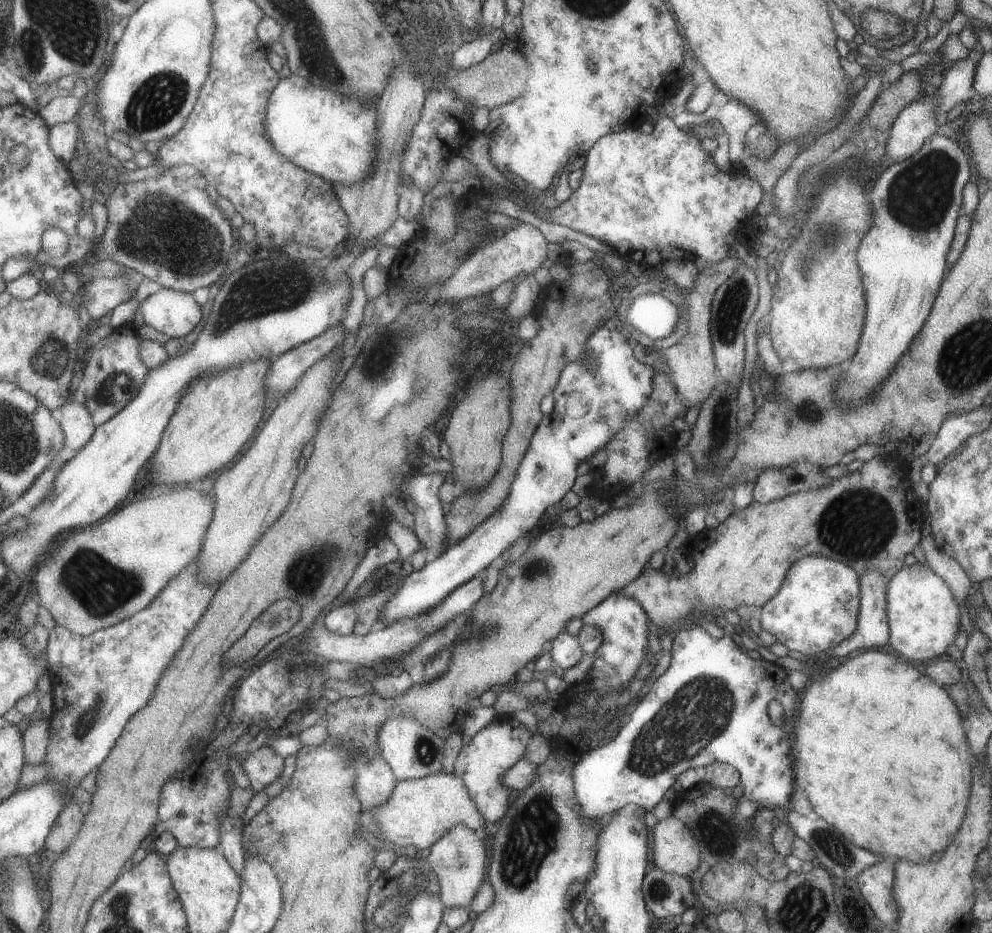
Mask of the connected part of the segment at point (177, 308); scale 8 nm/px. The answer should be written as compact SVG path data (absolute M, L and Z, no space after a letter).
M162 287L158 292L147 297L141 303L141 306L142 310L144 310L147 324L167 334L170 339L184 338L192 334L198 328L198 324L202 324L202 320L204 320L202 305L198 302L195 293Z

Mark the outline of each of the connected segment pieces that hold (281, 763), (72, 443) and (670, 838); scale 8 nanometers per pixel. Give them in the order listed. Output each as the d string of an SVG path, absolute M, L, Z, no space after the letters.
M266 747L253 752L243 766L254 788L261 793L266 792L268 786L272 786L278 778L282 778L286 770L286 758L274 748Z
M75 398L70 399L62 408L63 421L67 434L68 452L80 452L86 448L97 434L98 424L87 403L80 403Z
M667 817L654 827L654 862L664 872L689 877L700 866L700 850L692 829L678 818Z

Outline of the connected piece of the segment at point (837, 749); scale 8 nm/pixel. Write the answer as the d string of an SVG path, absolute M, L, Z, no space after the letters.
M865 649L855 654L854 658L843 659L841 665L830 670L826 676L815 676L808 685L800 691L800 710L798 722L794 726L794 734L790 738L792 758L794 758L795 788L804 790L817 817L826 820L834 826L852 844L869 850L884 859L906 860L914 864L926 864L936 860L946 852L946 848L966 818L966 809L971 795L971 774L975 758L971 753L968 734L963 732L963 717L954 700L945 687L938 686L930 676L920 673L912 664L892 656L882 650Z

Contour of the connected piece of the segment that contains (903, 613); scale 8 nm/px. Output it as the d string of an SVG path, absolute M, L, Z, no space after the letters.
M919 559L912 565L902 567L902 570L898 570L890 579L886 585L886 612L890 628L890 646L908 660L920 660L925 664L935 658L946 657L948 648L962 628L959 606L950 587L942 576L936 574L928 562L922 559L921 563Z

